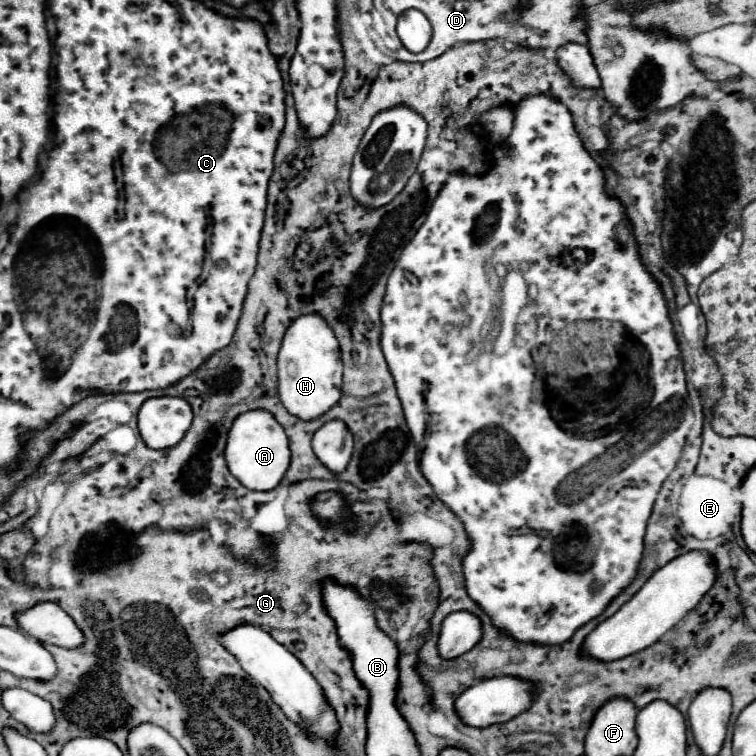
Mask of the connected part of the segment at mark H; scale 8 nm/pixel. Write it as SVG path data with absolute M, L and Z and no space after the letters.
M320 313L300 315L286 331L278 353L278 393L282 405L296 417L310 421L326 413L340 399L342 359L334 331Z

